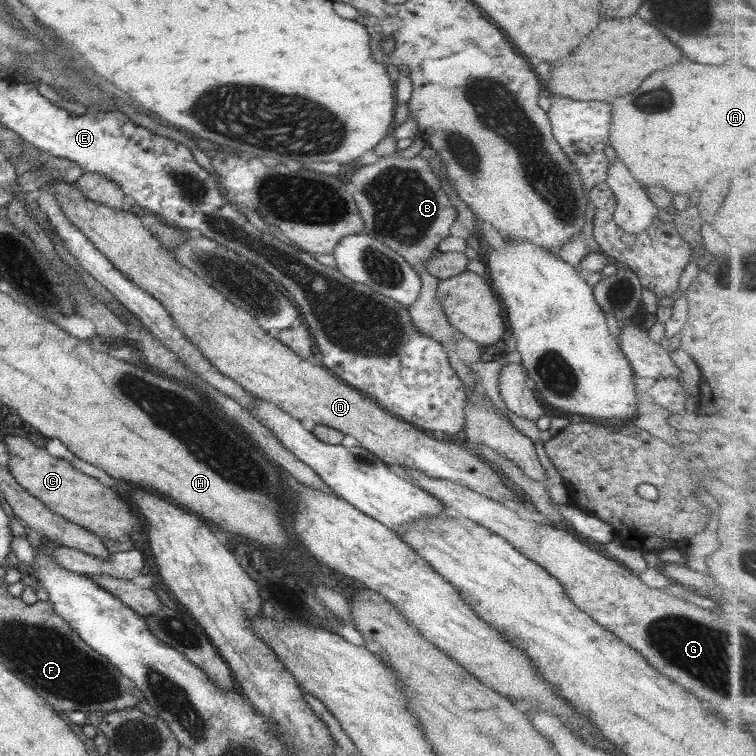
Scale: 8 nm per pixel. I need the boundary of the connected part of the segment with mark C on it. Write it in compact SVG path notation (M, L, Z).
M6 435L2 442L7 449L6 469L9 474L25 492L39 500L51 512L91 531L99 538L116 540L117 537L129 537L139 532L137 515L131 514L129 505L119 499L113 488L103 486L98 480L77 472L64 460L49 456L44 448L34 446L24 437Z

